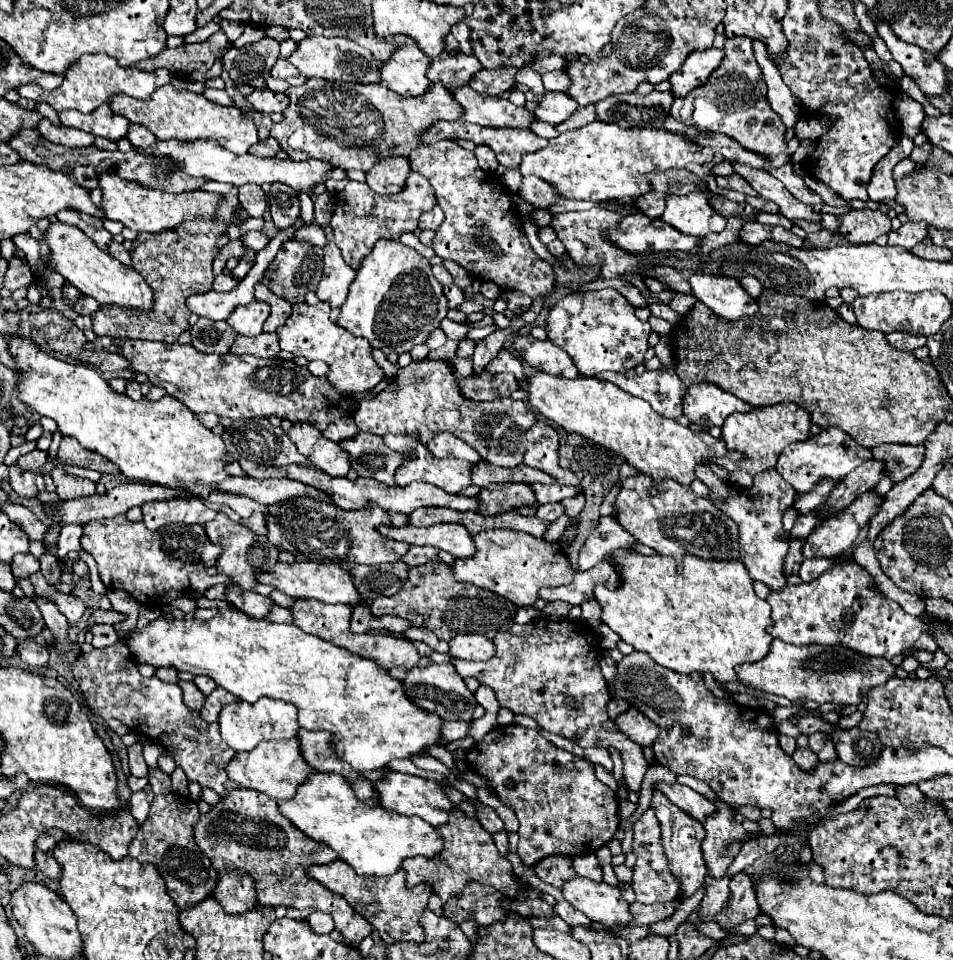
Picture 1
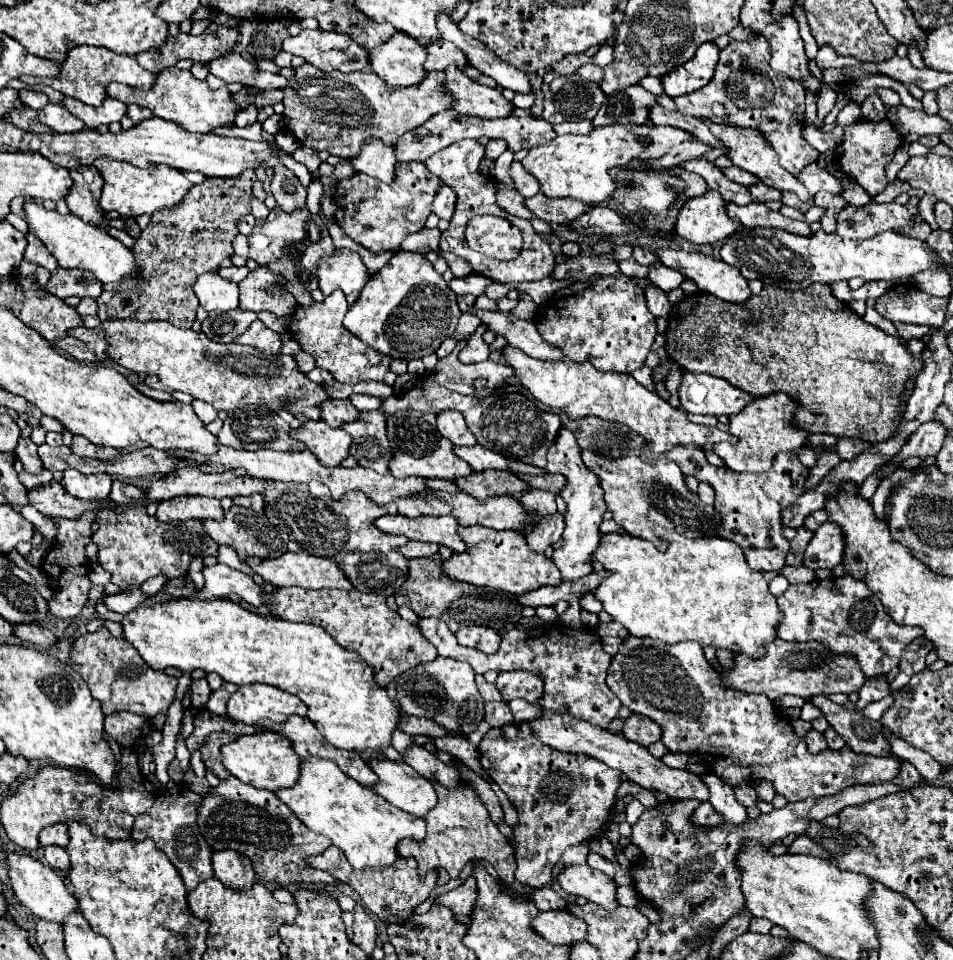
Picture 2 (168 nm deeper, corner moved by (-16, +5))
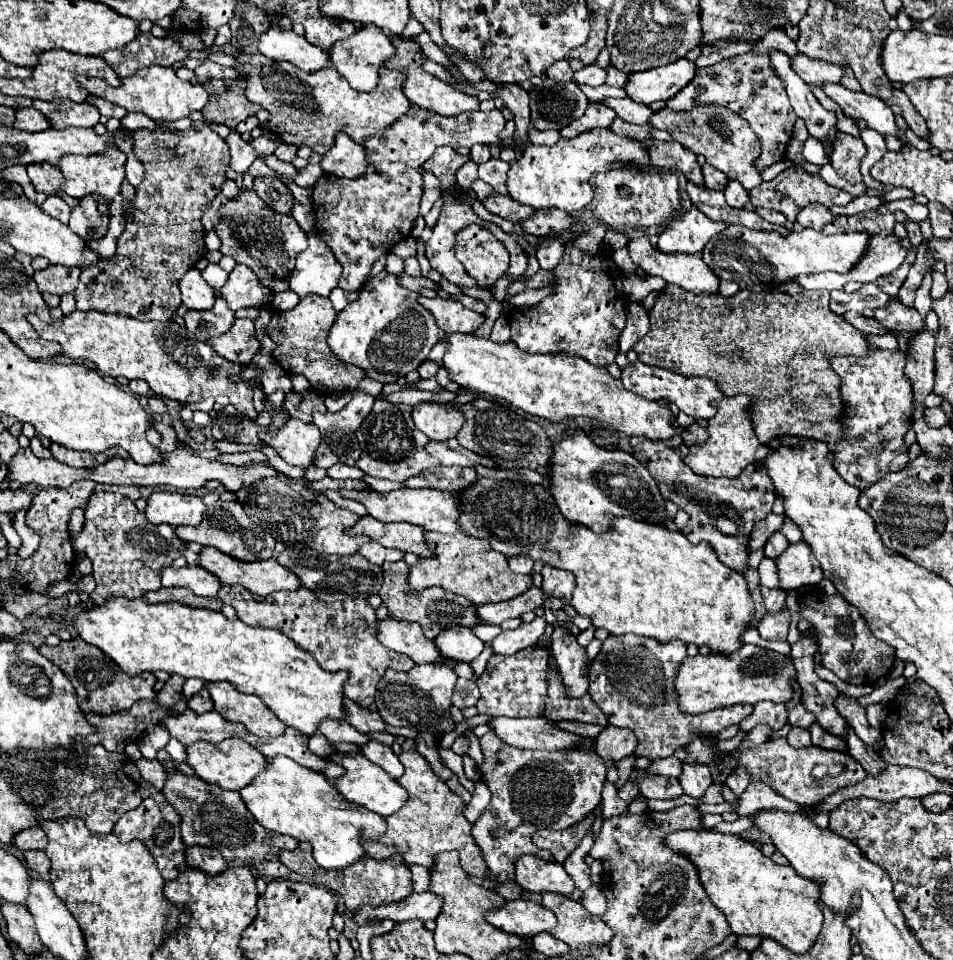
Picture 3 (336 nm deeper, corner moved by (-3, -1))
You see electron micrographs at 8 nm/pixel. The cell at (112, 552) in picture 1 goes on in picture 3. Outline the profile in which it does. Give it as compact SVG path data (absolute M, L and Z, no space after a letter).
M99 493L93 495L85 509L85 529L73 539L75 551L85 551L93 561L93 577L97 589L91 599L95 605L105 603L113 595L127 599L141 597L145 591L159 589L161 569L171 565L173 559L181 557L187 543L175 535L171 525L153 525L137 511L135 503L121 493Z

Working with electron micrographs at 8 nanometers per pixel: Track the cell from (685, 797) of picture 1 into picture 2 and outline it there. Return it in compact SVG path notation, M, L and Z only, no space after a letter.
M544 709L538 719L528 721L528 725L530 725L530 731L534 733L534 737L540 739L544 745L564 751L564 753L584 753L588 757L594 757L594 759L606 763L608 767L618 769L630 781L638 783L644 789L666 793L670 799L694 797L700 801L708 801L708 787L704 787L704 783L698 775L688 773L686 769L672 769L672 767L664 765L660 759L654 759L646 747L640 747L638 743L632 743L622 735L614 735L606 729L590 725L588 721L574 719L568 713L558 713L558 711L548 711L548 709Z

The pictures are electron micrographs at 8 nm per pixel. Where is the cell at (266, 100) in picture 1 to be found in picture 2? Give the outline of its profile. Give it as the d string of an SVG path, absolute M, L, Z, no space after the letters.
M238 53L218 57L216 61L210 61L208 65L210 65L210 73L220 77L224 83L242 83L246 87L254 87L260 91L280 89L288 83L286 77L268 73L268 71L260 71L254 63L248 63Z

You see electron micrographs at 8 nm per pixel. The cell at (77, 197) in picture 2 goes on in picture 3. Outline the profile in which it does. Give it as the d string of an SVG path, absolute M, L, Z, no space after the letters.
M35 163L27 165L27 173L39 193L45 193L47 197L59 197L59 193L63 191L63 173L57 167L47 163Z

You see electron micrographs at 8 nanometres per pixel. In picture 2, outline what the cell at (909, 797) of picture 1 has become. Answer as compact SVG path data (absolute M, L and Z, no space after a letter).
M904 761L904 767L900 767L900 775L896 775L896 779L894 779L896 785L908 787L908 789L920 785L920 781L922 781L920 773L918 773L916 767L912 767L908 761Z

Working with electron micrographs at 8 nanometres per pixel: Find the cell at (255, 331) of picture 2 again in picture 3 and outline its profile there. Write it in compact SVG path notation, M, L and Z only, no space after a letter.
M235 319L235 325L223 337L215 337L215 341L211 341L211 347L233 363L249 365L251 359L259 353L261 345L255 339L253 321Z

